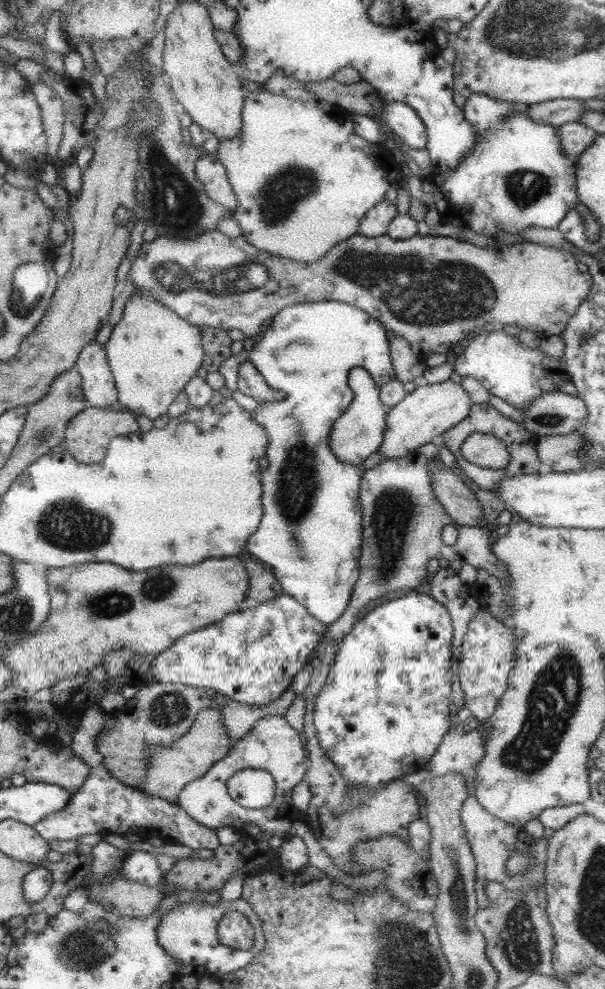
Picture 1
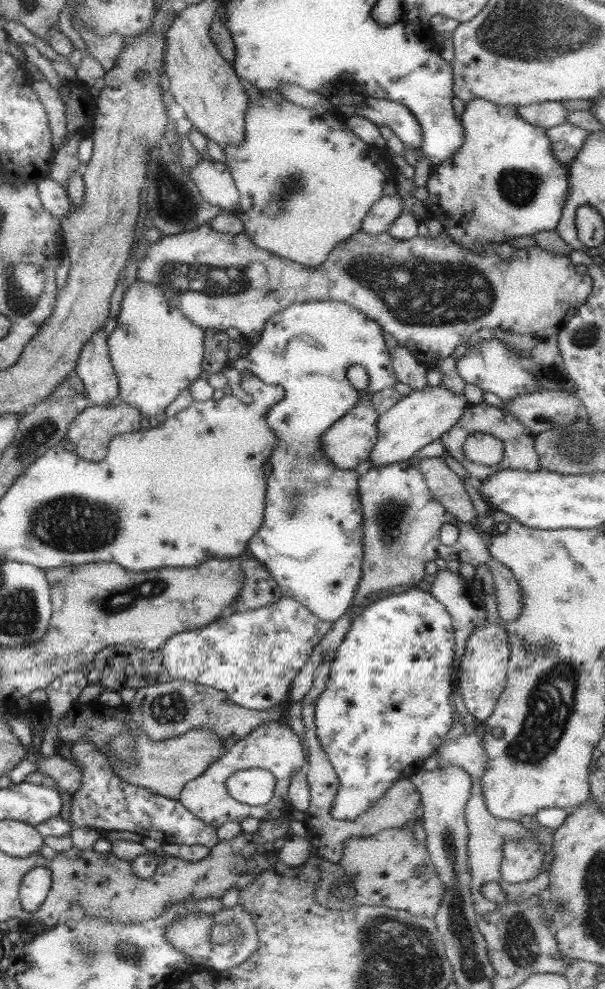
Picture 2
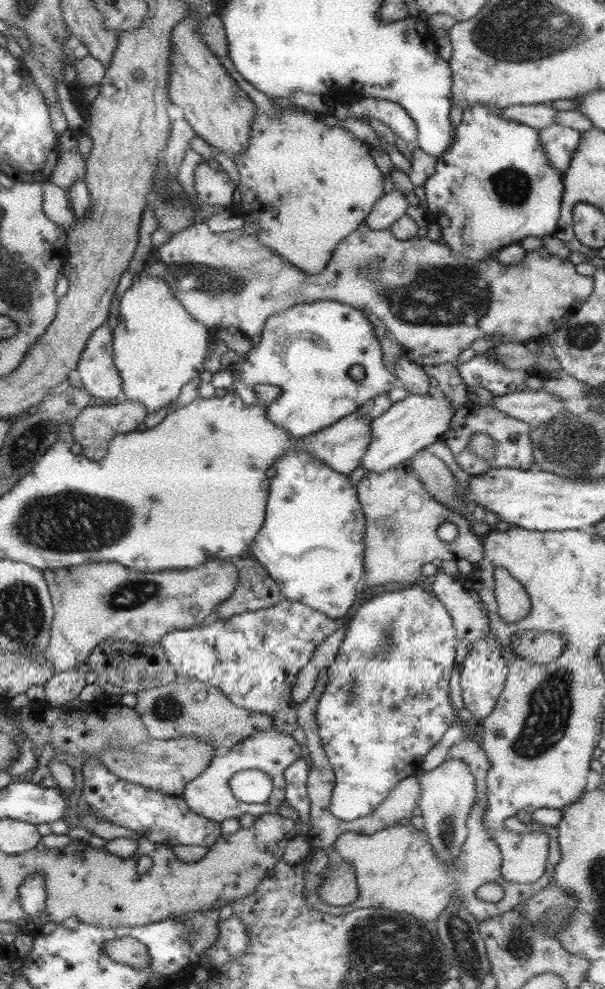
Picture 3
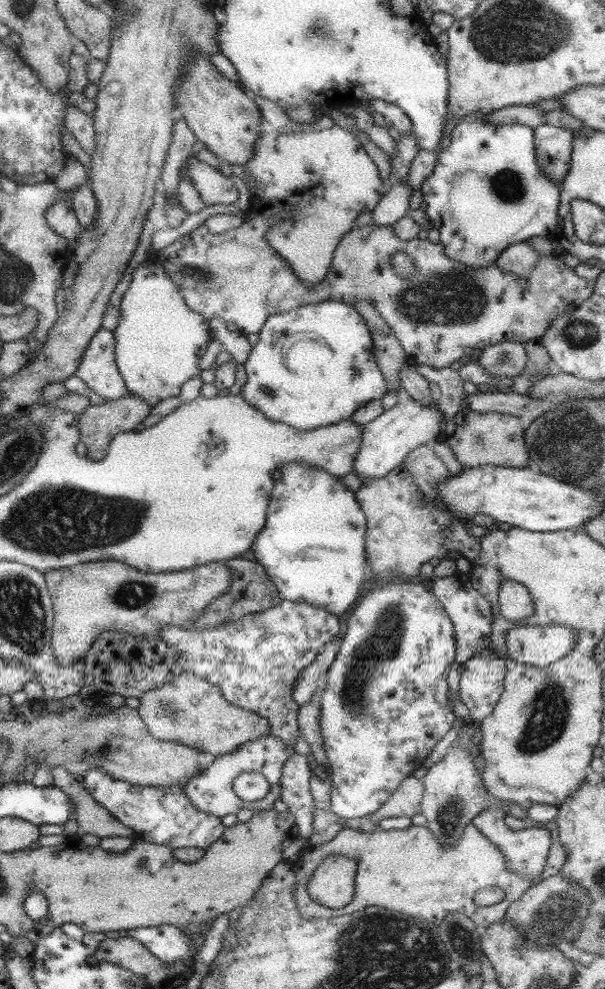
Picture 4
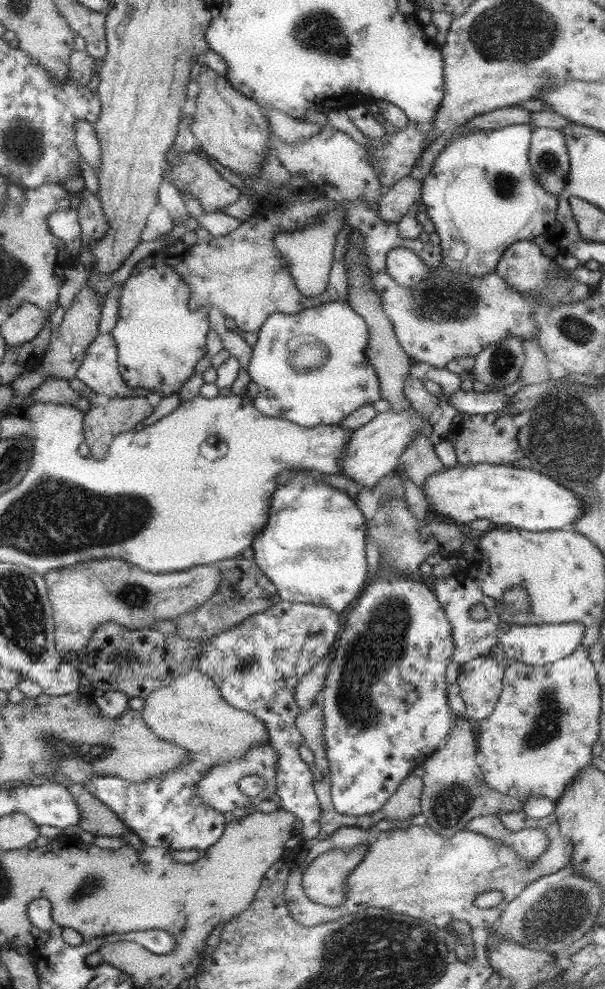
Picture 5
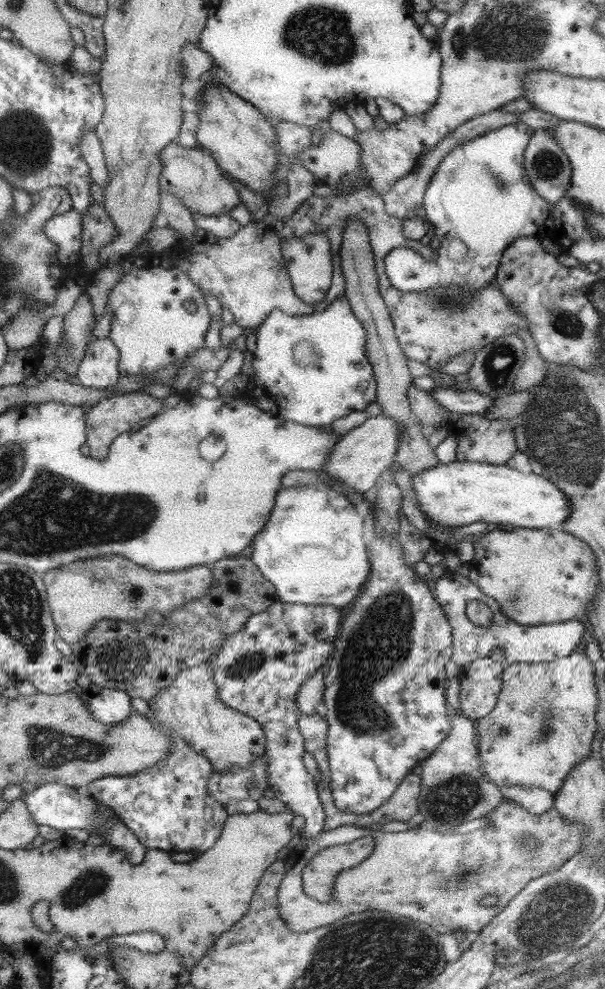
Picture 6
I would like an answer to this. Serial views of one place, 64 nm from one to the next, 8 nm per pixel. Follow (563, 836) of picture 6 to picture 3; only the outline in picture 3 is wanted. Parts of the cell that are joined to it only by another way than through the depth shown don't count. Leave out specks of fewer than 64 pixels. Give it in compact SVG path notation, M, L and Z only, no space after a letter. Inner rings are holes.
M470 732L463 737L458 743L450 747L445 760L464 760L472 772L472 776L476 778L476 799L474 805L470 809L470 818L467 820L468 836L464 846L462 846L462 854L456 858L454 862L444 865L438 856L432 850L428 838L426 838L426 830L417 830L408 825L394 825L374 832L374 834L358 834L356 832L346 832L336 838L334 849L343 858L346 864L350 864L354 868L356 874L356 886L358 886L358 898L350 904L344 906L334 906L334 910L328 910L328 903L318 898L318 886L324 881L324 874L330 870L328 863L328 852L322 849L313 849L306 858L304 858L301 867L304 876L304 897L308 899L308 903L322 912L331 915L346 914L357 908L383 908L395 910L398 912L406 912L424 920L436 922L438 915L446 908L446 905L452 901L452 895L458 895L460 899L464 899L466 909L476 917L478 922L500 915L520 902L526 902L528 898L532 898L536 892L540 892L542 888L546 888L546 884L554 876L554 869L560 861L560 846L558 844L558 828L556 826L546 826L532 820L528 824L524 824L516 817L506 818L504 828L508 832L514 834L530 834L530 832L544 832L550 840L548 844L548 858L545 873L540 880L530 884L518 884L518 882L508 882L506 878L502 878L501 866L502 855L500 849L496 845L496 841L492 839L492 835L486 831L484 825L484 816L487 810L487 798L485 794L485 778L487 776L490 761L484 753L484 749L476 740L474 740ZM486 883L496 883L501 888L501 896L495 902L486 902L476 897L478 887Z

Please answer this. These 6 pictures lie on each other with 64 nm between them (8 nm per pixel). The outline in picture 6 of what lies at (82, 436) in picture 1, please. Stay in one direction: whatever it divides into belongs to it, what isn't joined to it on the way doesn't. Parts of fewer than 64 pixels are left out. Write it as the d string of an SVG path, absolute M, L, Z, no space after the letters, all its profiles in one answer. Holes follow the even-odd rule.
M130 392L116 394L110 398L96 402L90 412L87 413L86 444L90 446L90 456L96 460L102 460L110 448L110 444L120 434L130 431L134 424L140 420L156 415L164 407L161 399L156 399L150 394L141 392Z

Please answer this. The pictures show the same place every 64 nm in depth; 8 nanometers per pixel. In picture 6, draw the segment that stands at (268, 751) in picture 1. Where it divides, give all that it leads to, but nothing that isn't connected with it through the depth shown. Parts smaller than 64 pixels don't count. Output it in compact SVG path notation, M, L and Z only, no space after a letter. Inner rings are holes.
M264 755L256 757L248 767L232 765L226 771L214 771L208 779L208 796L226 807L229 800L260 800L270 788L268 761Z

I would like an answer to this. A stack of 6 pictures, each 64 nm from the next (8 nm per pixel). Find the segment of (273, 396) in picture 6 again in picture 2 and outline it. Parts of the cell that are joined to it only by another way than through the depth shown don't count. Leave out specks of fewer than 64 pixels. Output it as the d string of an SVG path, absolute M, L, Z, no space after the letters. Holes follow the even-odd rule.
M326 300L294 303L265 321L260 340L250 344L246 356L234 362L228 361L221 370L221 373L228 378L228 386L232 388L231 394L247 405L251 404L252 398L242 388L242 373L246 369L266 384L284 389L284 400L279 400L264 413L264 420L272 428L278 446L270 454L272 472L266 478L264 522L252 536L248 551L269 570L278 583L283 597L294 598L322 621L336 621L352 608L362 576L363 508L359 500L360 476L357 470L337 468L328 459L324 449L320 449L320 436L360 401L358 390L346 380L346 370L348 370L346 366L360 365L366 369L370 379L368 389L372 394L397 383L393 359L386 349L384 332L385 330L374 319L368 318L361 310L343 302ZM296 336L298 338L310 336L318 342L318 348L324 352L324 366L320 366L320 374L292 376L284 368L278 368L278 362L284 358L284 350L288 342Z

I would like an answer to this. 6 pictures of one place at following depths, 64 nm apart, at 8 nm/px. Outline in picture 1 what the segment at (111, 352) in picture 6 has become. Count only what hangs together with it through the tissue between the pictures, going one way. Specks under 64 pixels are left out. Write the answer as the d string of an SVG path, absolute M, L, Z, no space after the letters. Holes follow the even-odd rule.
M95 340L84 346L75 368L80 373L83 394L89 406L111 408L118 402L117 388L105 348L96 344Z

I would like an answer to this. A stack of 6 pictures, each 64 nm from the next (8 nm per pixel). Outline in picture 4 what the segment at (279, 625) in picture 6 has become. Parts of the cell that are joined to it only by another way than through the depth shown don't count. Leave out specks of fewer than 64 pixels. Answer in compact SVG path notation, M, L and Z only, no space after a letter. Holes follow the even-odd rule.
M282 600L277 606L248 613L208 629L164 626L160 640L178 656L185 674L196 674L220 689L234 706L251 710L270 721L271 736L294 746L299 736L298 703L292 698L296 677L314 662L326 642L340 632L337 616L305 603ZM294 753L286 760L286 764L282 768L282 778L280 778L280 785L282 785L282 794L280 794L280 797L287 804L288 812L295 816L296 825L298 825L297 836L307 839L310 838L312 831L314 831L314 798L310 794L310 778L314 774L314 766L311 760L308 760L306 755Z

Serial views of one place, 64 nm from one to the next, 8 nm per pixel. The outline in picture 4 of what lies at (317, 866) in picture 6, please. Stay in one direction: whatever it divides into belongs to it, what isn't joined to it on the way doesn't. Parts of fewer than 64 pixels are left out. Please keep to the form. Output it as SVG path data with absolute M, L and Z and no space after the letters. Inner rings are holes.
M330 854L312 872L306 891L314 902L322 906L344 908L351 904L356 894L354 876L357 868L356 860L342 854Z

